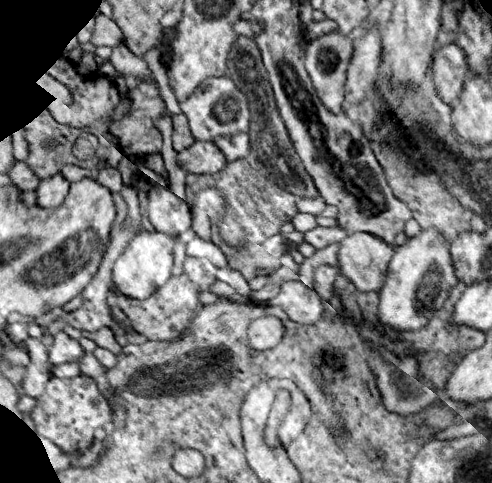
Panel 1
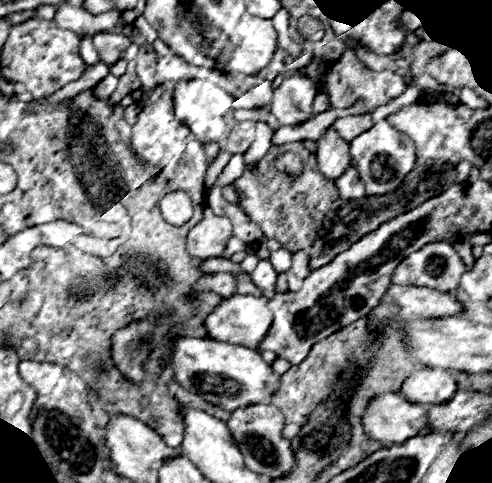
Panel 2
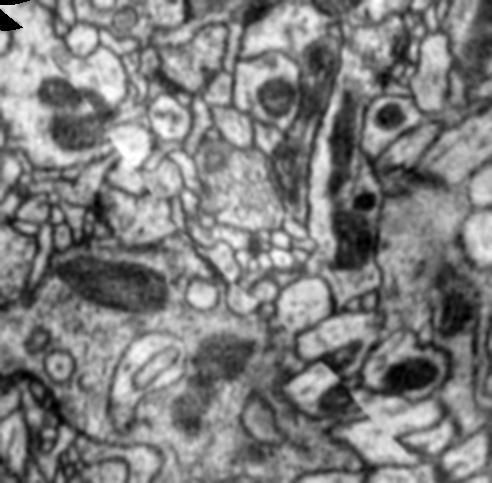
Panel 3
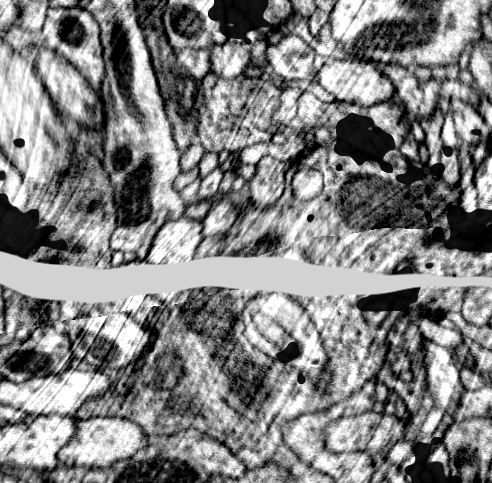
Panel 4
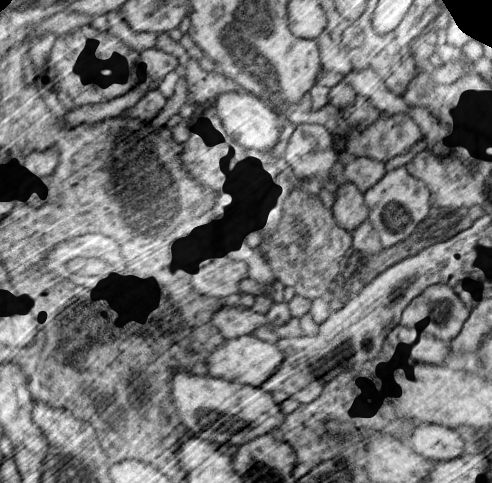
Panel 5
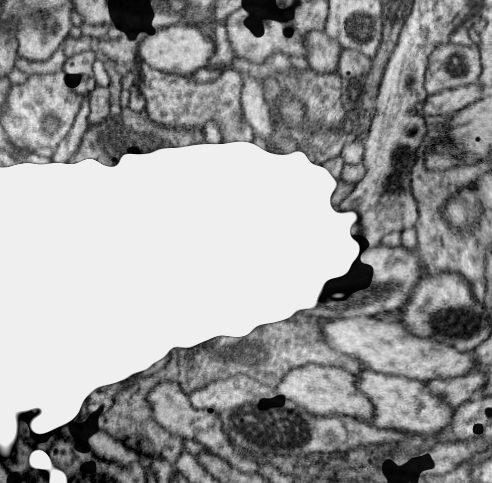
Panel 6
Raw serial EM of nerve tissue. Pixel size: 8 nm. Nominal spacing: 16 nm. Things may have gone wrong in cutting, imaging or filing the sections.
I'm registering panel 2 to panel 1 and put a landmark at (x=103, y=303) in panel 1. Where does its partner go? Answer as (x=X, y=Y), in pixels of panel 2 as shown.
(x=166, y=77)

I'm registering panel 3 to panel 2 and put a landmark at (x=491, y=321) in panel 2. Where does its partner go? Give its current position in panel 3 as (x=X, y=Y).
(x=469, y=110)

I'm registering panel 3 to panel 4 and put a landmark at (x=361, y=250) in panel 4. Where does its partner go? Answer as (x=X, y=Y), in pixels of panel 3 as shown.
(x=87, y=326)

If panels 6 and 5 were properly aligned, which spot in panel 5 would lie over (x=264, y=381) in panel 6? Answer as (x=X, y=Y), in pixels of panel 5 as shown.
(x=106, y=450)

